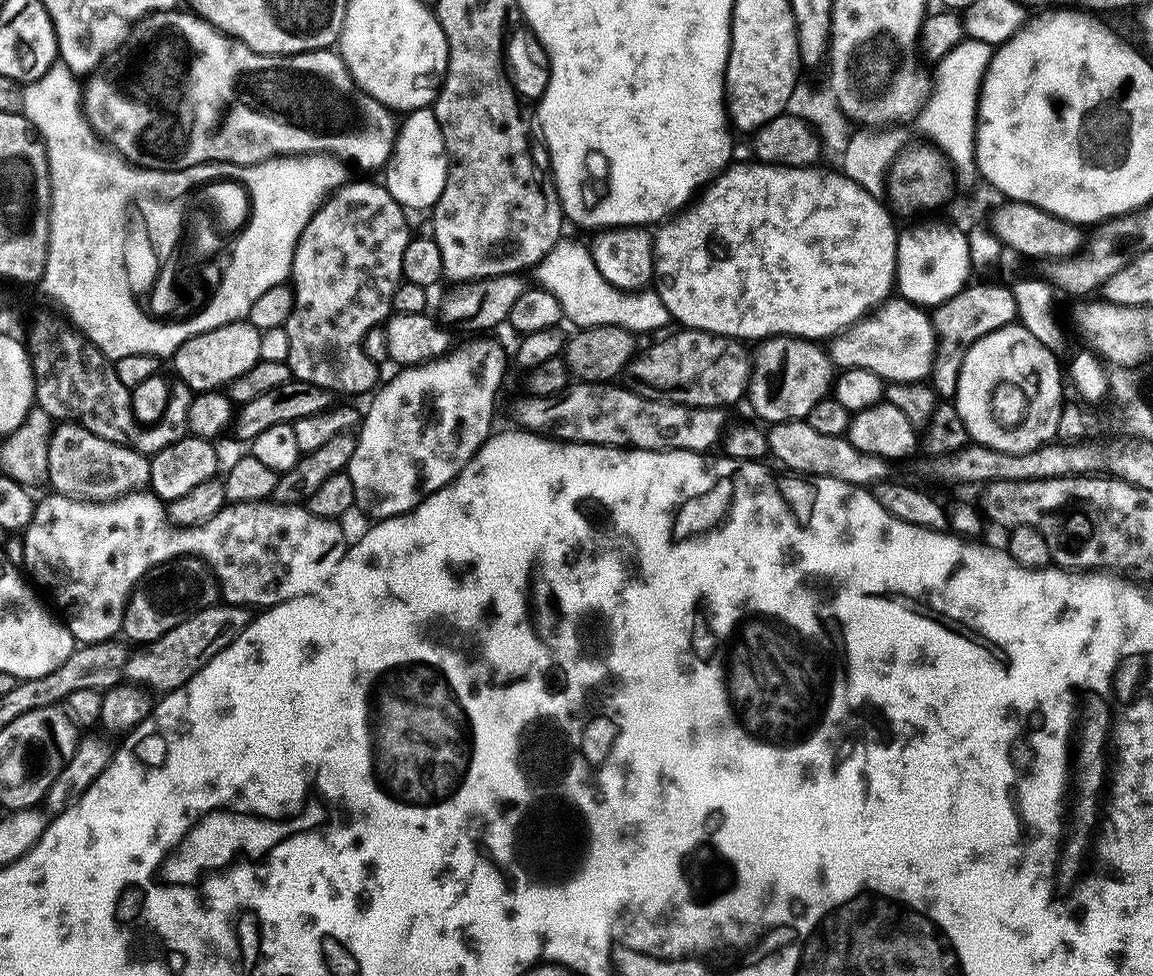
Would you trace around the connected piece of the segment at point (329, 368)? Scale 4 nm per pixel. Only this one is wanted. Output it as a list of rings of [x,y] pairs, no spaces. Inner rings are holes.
[[[347,183],[343,188],[337,189],[321,205],[319,211],[315,213],[308,220],[308,225],[304,227],[302,234],[300,235],[300,241],[296,243],[296,250],[294,252],[294,258],[292,259],[292,270],[290,273],[290,282],[294,287],[294,295],[296,298],[296,305],[292,307],[292,312],[288,315],[287,322],[284,323],[284,329],[286,334],[290,338],[290,354],[286,361],[288,369],[292,372],[293,377],[298,380],[304,380],[306,383],[312,383],[318,388],[327,388],[329,392],[333,394],[339,394],[339,392],[349,392],[350,395],[356,396],[359,392],[371,393],[373,389],[377,387],[376,384],[376,370],[378,370],[378,364],[372,361],[363,352],[362,342],[364,335],[367,334],[369,328],[377,327],[385,319],[386,313],[390,308],[390,300],[387,295],[384,296],[380,292],[368,292],[364,296],[364,320],[356,320],[353,324],[348,324],[348,320],[344,316],[340,316],[340,312],[336,308],[328,308],[328,303],[331,300],[336,300],[340,296],[340,292],[336,288],[320,288],[323,284],[388,284],[387,286],[395,286],[401,283],[402,280],[402,254],[406,250],[410,239],[410,224],[408,228],[408,220],[406,217],[405,209],[401,207],[401,204],[391,196],[391,194],[385,188],[383,183],[378,184],[351,184]]]

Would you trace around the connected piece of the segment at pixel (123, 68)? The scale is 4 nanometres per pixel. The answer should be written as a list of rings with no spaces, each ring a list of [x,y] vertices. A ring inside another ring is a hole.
[[[169,10],[167,12],[149,12],[141,20],[127,29],[120,49],[109,51],[87,77],[82,88],[82,107],[87,123],[97,137],[103,138],[128,164],[137,169],[158,172],[181,172],[190,166],[199,164],[261,164],[277,156],[294,156],[297,154],[333,154],[345,161],[353,160],[360,168],[383,169],[392,153],[396,142],[398,124],[392,121],[393,113],[377,100],[369,99],[368,112],[364,109],[365,101],[352,80],[344,59],[332,50],[321,50],[298,56],[264,56],[261,52],[251,52],[239,40],[226,36],[191,10]]]

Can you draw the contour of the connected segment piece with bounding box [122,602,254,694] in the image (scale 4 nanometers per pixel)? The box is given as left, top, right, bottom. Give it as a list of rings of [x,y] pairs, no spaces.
[[[223,602],[211,604],[206,610],[198,610],[198,614],[186,618],[186,622],[174,626],[174,630],[152,641],[140,651],[142,653],[129,655],[123,675],[135,685],[152,690],[158,688],[162,694],[184,687],[184,683],[194,678],[194,674],[198,674],[202,666],[210,662],[210,658],[226,650],[226,646],[230,646],[230,642],[234,642],[234,638],[238,638],[238,634],[246,630],[246,626],[254,618],[253,613],[248,612],[251,611],[245,605]]]

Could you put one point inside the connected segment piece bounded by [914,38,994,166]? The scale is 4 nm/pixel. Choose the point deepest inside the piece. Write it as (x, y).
(948, 116)

